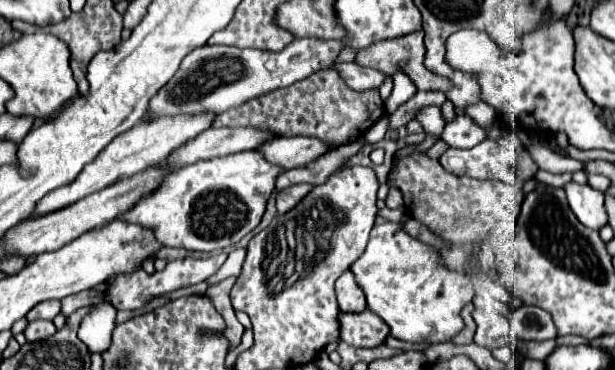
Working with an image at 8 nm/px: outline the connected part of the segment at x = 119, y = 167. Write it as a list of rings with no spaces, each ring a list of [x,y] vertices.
[[[159,118],[157,122],[149,122],[149,124],[141,122],[141,124],[133,126],[131,130],[117,136],[107,148],[101,150],[99,156],[93,162],[89,162],[71,184],[49,192],[37,204],[37,210],[33,212],[33,216],[41,216],[41,214],[49,214],[53,210],[65,208],[65,206],[81,200],[83,196],[89,196],[97,190],[111,186],[113,182],[117,182],[121,178],[143,172],[145,166],[151,166],[153,162],[161,162],[161,158],[165,158],[165,154],[169,154],[169,150],[173,150],[173,146],[181,146],[181,142],[187,142],[189,138],[195,138],[197,134],[201,134],[201,130],[207,130],[209,122],[213,122],[213,120],[211,118]]]

